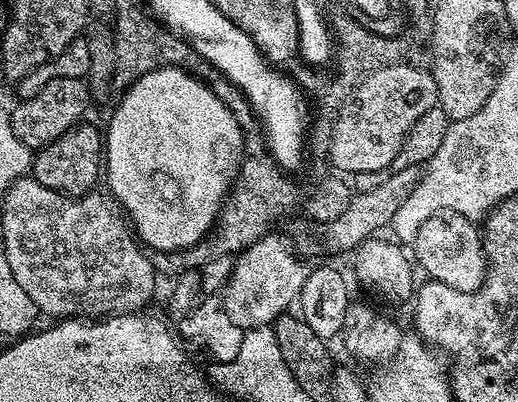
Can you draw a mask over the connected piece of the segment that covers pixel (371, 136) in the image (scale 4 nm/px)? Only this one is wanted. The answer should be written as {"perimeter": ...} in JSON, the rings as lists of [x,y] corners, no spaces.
{"perimeter":[[[416,64],[378,65],[371,72],[365,73],[355,87],[356,118],[340,118],[336,127],[330,130],[332,147],[326,150],[327,157],[340,170],[348,174],[362,176],[366,172],[378,172],[400,154],[404,146],[404,137],[410,132],[412,125],[422,116],[422,112],[430,112],[432,106],[437,105],[436,85],[431,73],[427,69],[419,70]]]}

